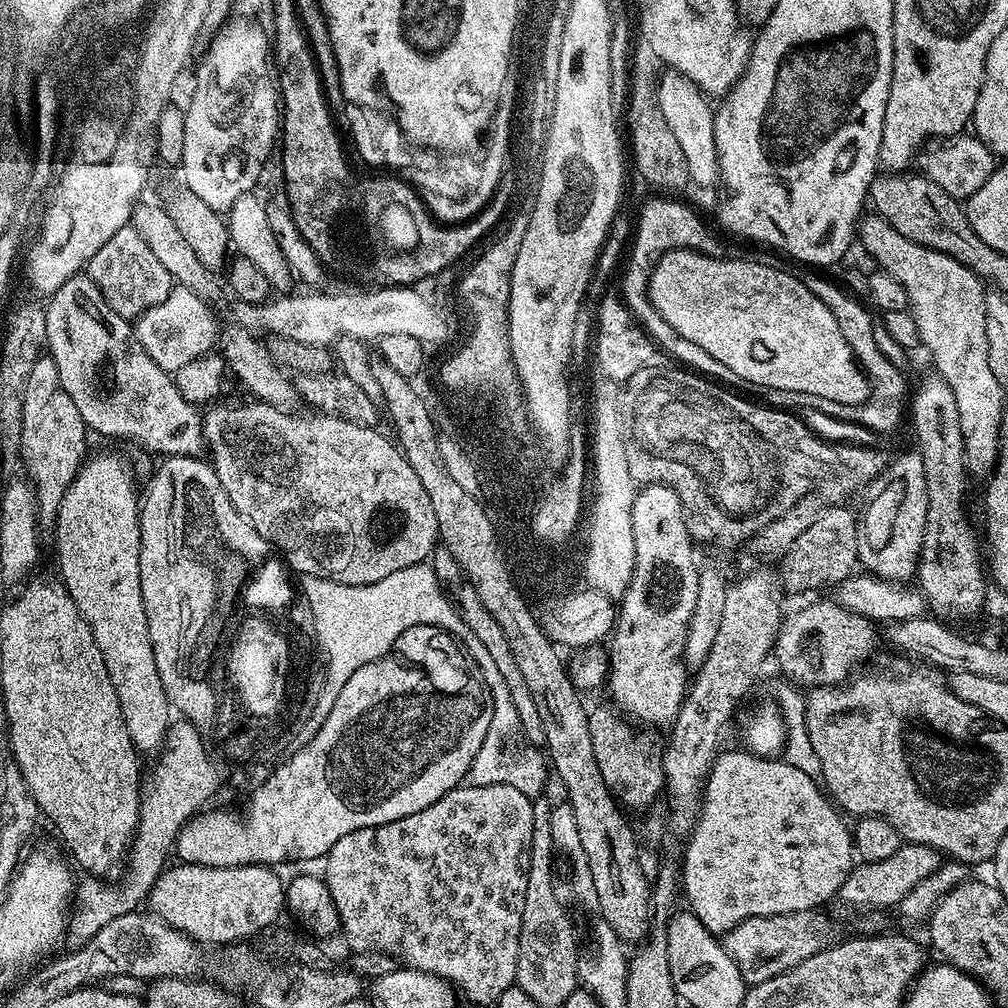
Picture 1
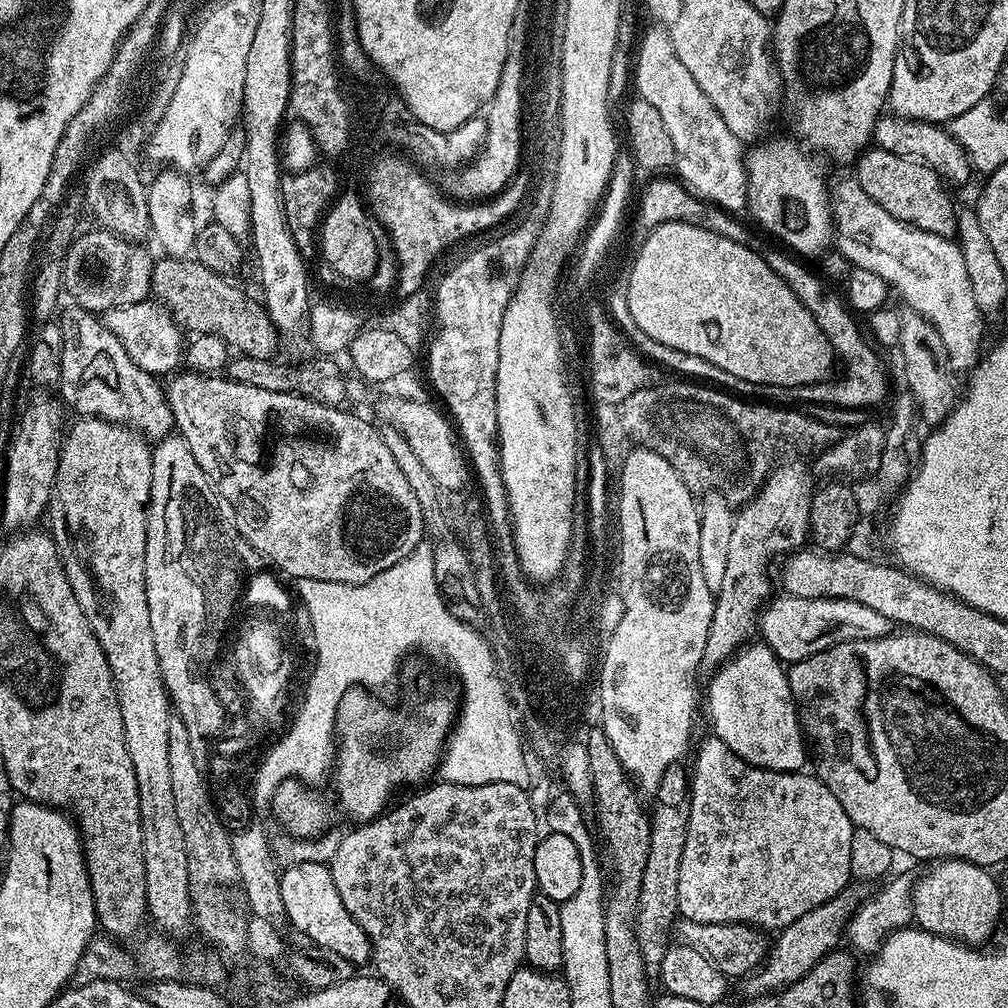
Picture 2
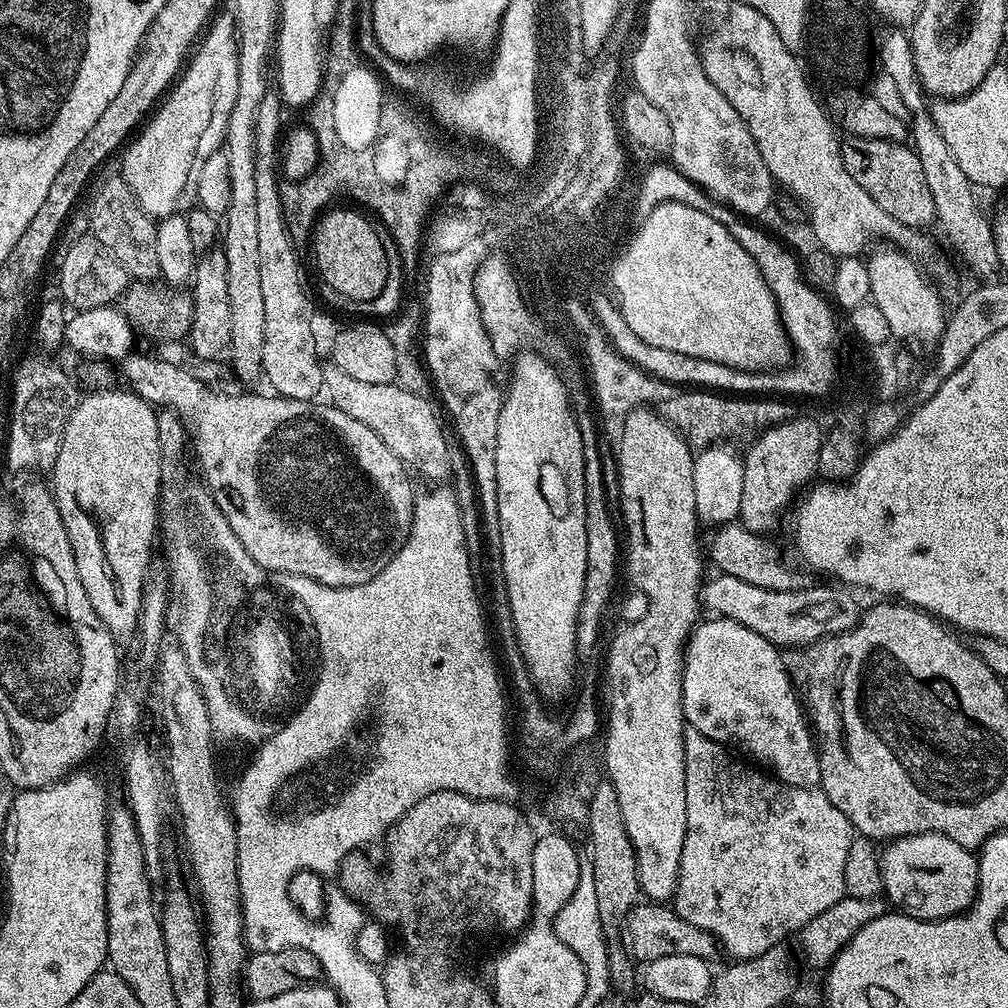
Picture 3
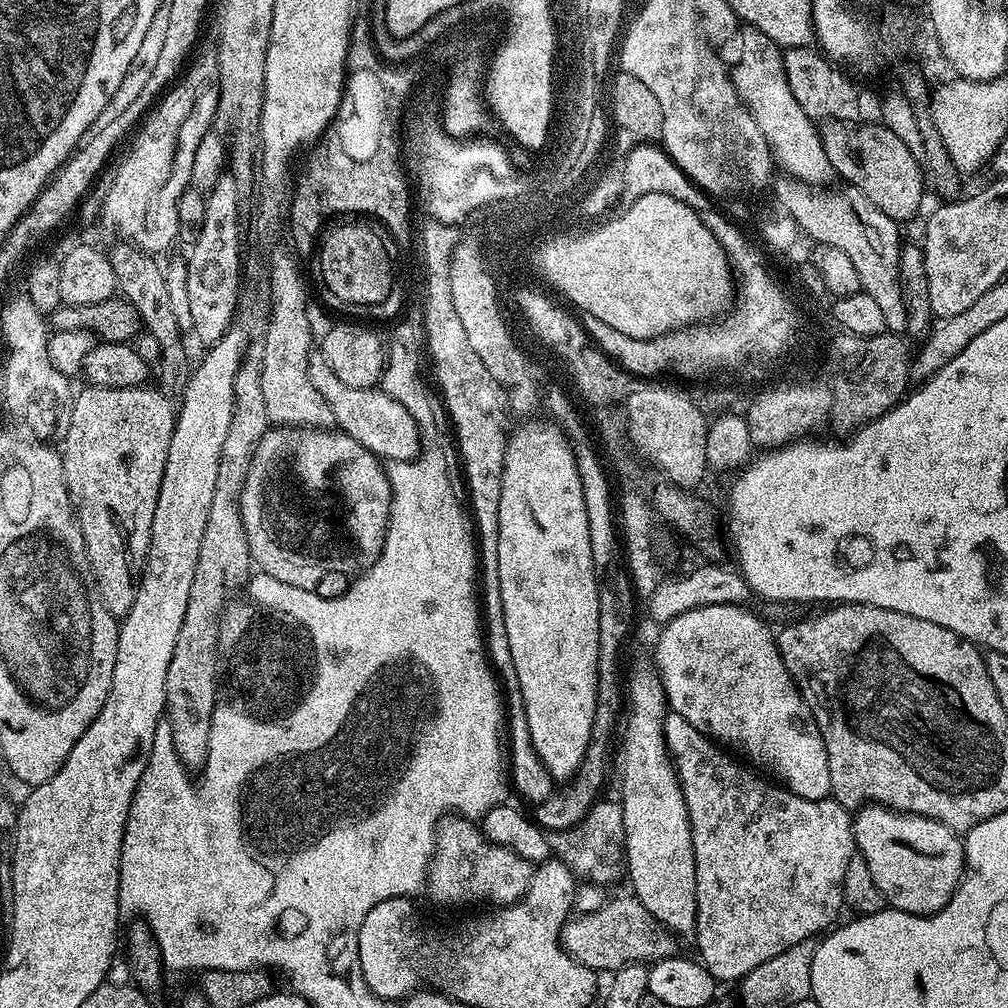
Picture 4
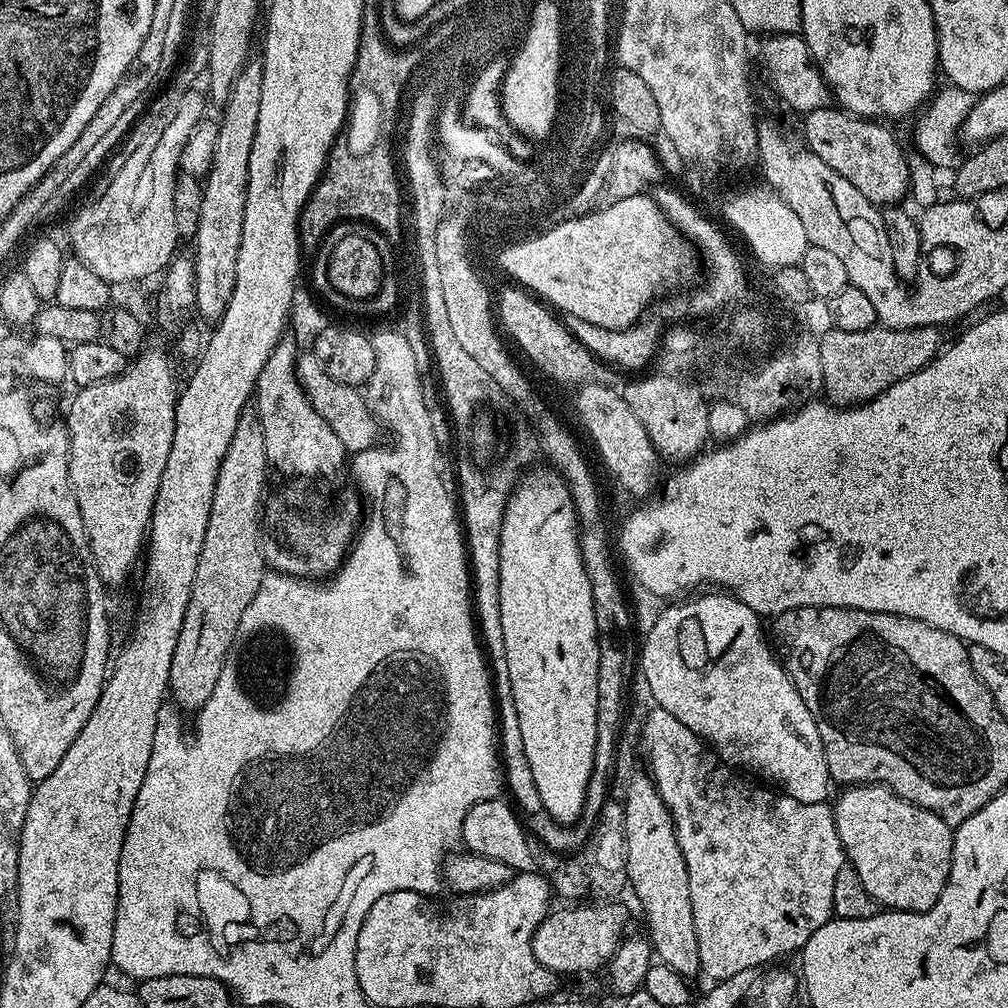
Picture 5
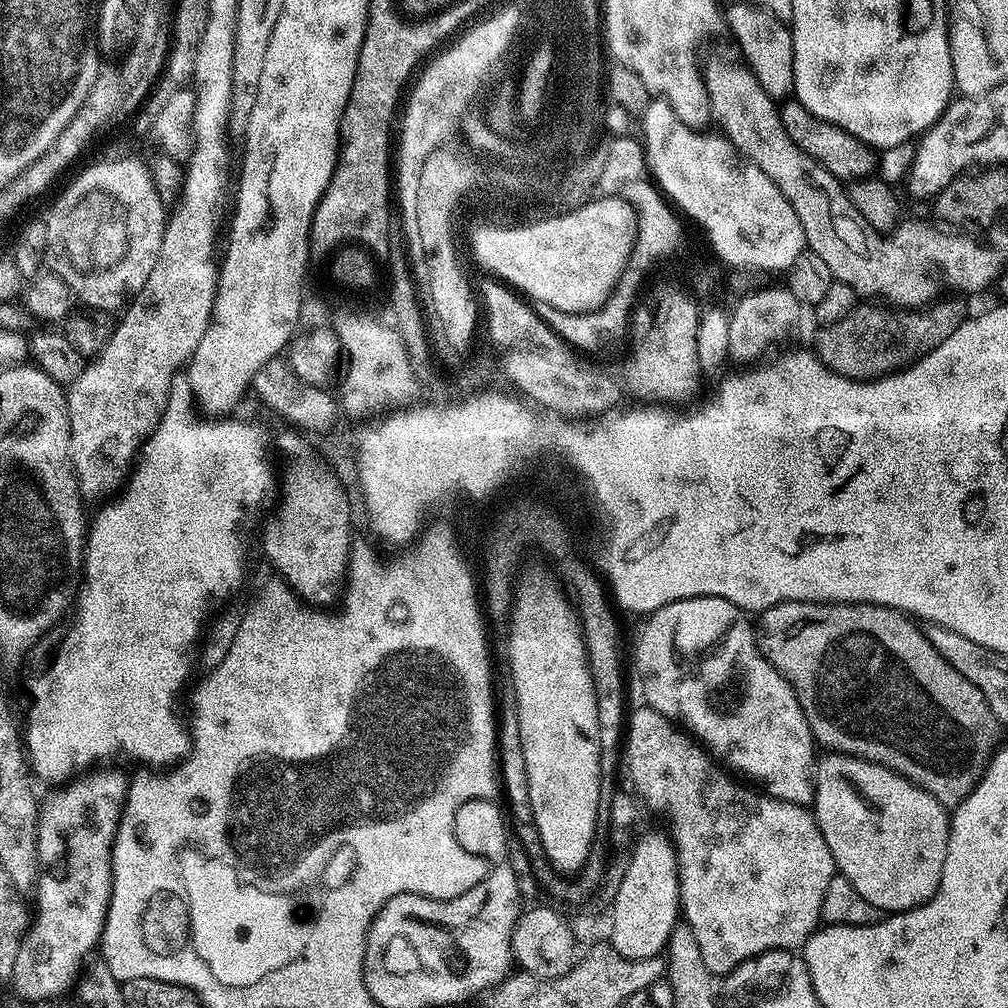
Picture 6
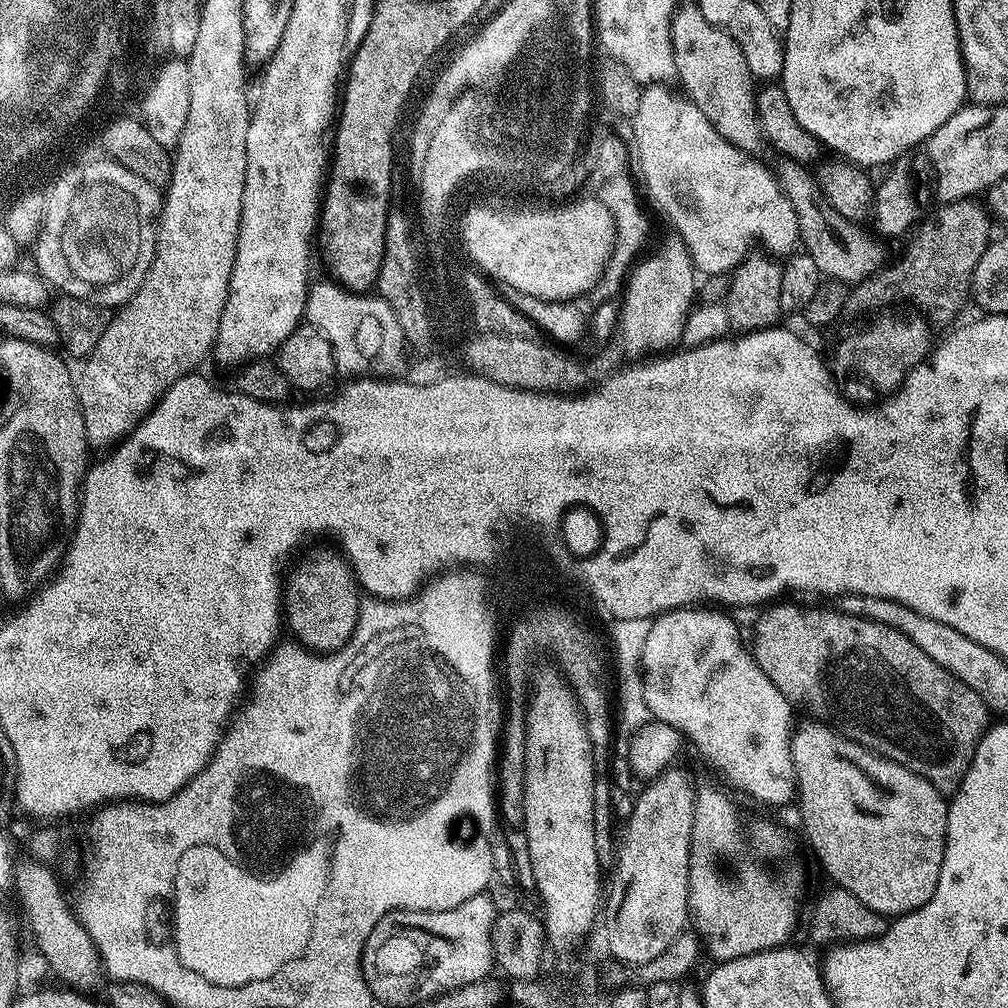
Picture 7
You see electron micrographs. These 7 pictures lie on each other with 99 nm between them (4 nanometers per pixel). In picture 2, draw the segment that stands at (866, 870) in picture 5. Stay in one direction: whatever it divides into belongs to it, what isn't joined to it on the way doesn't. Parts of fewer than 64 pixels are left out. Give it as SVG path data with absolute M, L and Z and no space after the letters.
M947 858L937 859L929 868L932 869L912 885L913 921L935 936L959 940L969 946L987 945L996 932L996 919L1004 908L993 873L965 860Z

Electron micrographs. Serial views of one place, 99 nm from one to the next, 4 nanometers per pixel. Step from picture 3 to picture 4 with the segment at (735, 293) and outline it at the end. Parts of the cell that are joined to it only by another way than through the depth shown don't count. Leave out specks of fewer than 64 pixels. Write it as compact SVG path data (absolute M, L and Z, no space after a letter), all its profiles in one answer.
M646 194L633 203L628 216L616 225L614 230L598 234L595 239L590 239L587 242L578 242L576 247L565 249L559 256L553 257L553 272L558 278L558 282L564 287L561 297L569 305L577 304L582 311L589 312L592 315L591 319L597 324L614 326L614 330L620 331L621 334L644 340L665 335L673 329L684 329L689 325L703 325L705 322L715 321L717 318L723 317L733 307L734 269L718 239L702 222L700 215L694 210L690 210L690 206L686 206L686 202L680 202L678 198L671 197L669 194Z

